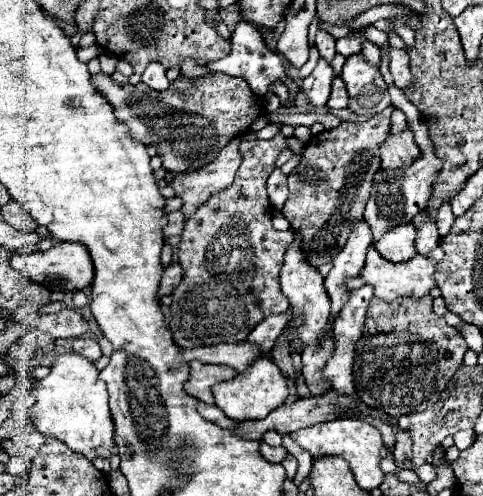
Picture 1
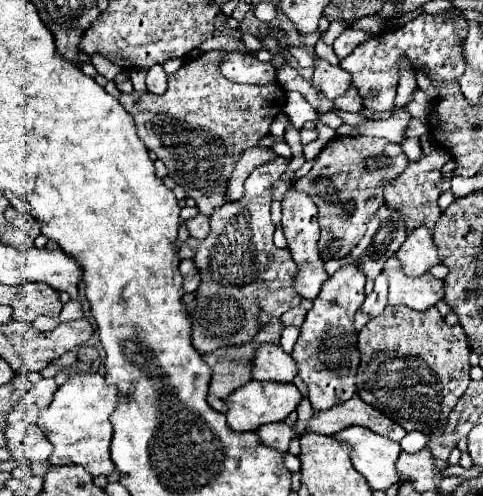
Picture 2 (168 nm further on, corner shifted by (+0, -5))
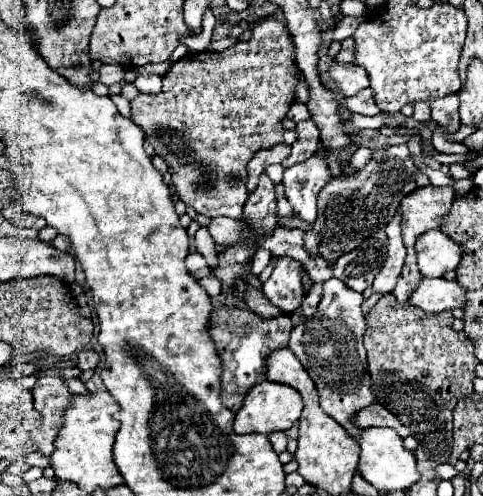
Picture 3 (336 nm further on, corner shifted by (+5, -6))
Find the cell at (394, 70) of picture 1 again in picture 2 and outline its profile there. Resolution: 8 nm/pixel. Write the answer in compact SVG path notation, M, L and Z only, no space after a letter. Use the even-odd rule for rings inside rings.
M416 89L414 99L406 105L406 109L410 111L410 115L412 115L414 119L426 121L426 119L428 119L428 113L430 113L430 109L432 109L432 103L426 99L426 95L424 95L420 89Z

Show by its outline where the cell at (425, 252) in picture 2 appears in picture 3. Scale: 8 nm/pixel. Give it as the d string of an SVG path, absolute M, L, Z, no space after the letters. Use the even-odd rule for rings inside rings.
M427 230L415 242L417 264L425 278L443 276L447 270L455 270L459 264L459 244L451 242L441 230Z

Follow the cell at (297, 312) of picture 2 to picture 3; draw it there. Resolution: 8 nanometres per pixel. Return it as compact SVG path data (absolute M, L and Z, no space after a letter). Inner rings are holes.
M315 284L315 288L311 290L311 294L303 300L303 304L301 304L295 312L297 312L301 318L311 318L311 314L315 314L315 306L319 304L321 292L323 292L323 284Z

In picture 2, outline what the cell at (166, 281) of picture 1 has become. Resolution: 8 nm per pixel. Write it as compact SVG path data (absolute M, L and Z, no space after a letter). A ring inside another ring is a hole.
M184 259L180 263L180 273L184 277L184 291L186 293L192 293L194 289L198 289L198 285L200 285L200 273L198 273L198 269L196 269L192 259Z

